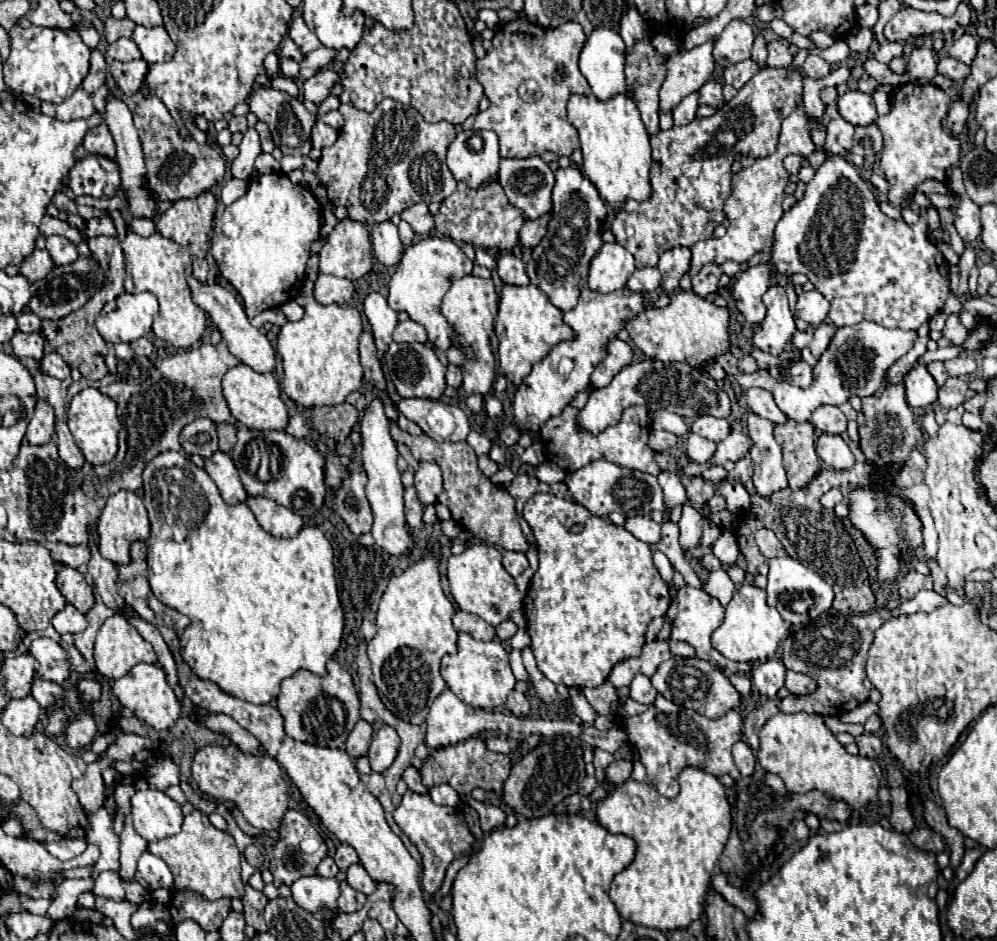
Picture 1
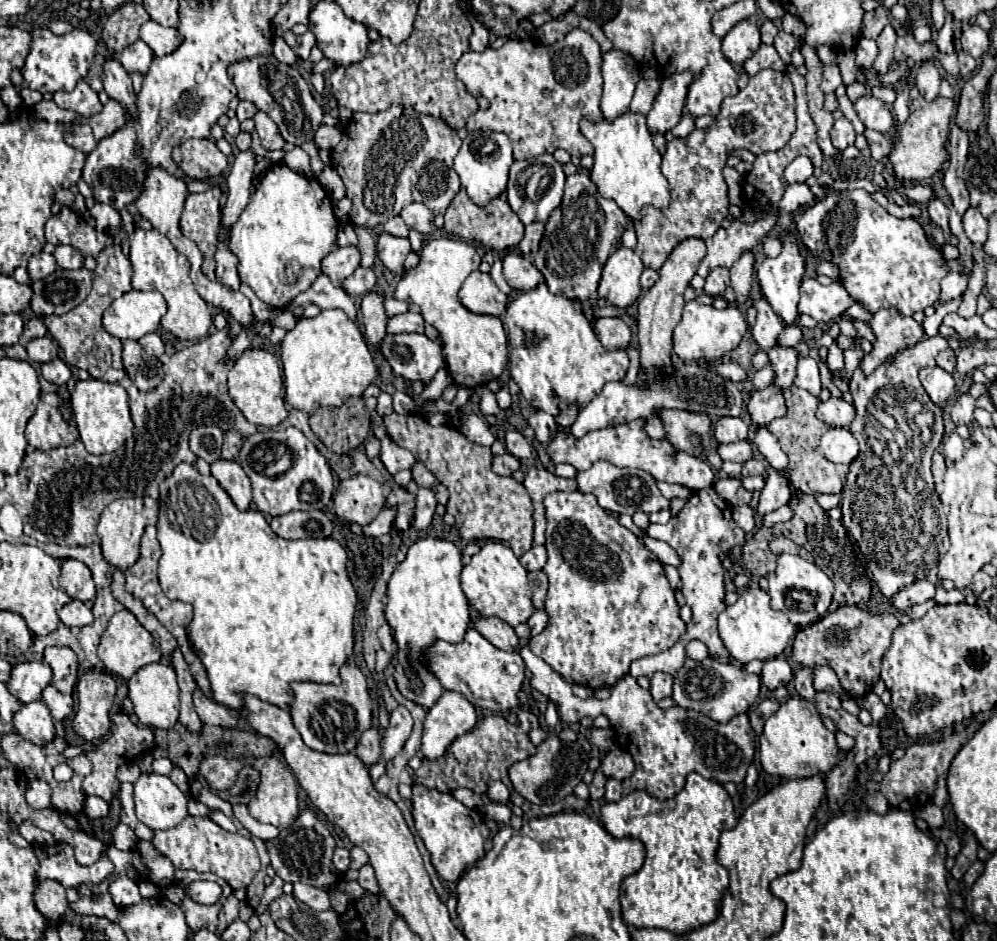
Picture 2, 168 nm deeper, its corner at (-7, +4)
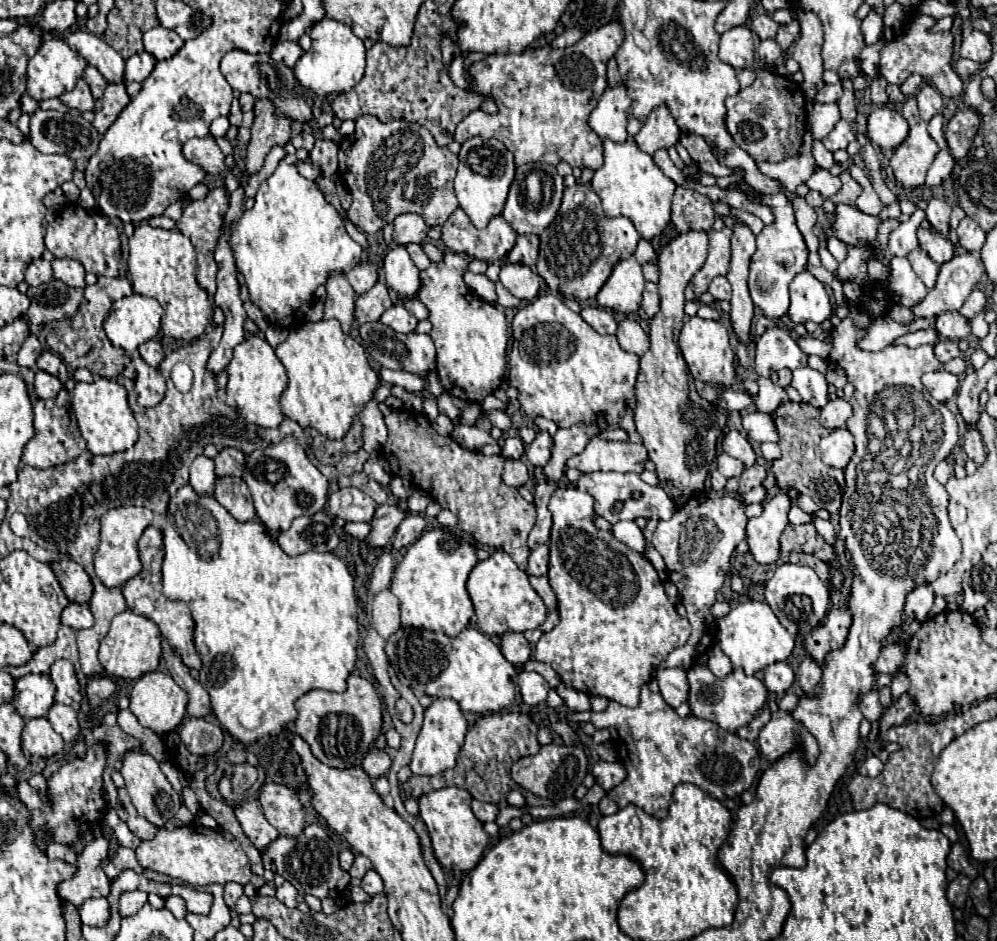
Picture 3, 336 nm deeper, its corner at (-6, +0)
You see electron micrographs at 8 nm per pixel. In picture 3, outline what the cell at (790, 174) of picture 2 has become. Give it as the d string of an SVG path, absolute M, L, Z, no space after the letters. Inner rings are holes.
M781 188L775 194L761 194L761 204L769 206L773 210L773 224L765 226L763 232L757 236L757 252L751 258L751 274L749 274L749 292L755 302L763 310L763 314L771 320L777 320L787 314L789 310L789 284L791 280L805 270L807 266L807 246L805 240L795 226L793 208L791 202L785 196L785 190Z

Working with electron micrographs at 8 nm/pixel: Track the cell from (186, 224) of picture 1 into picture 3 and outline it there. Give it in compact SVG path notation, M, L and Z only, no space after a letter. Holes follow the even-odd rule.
M213 188L209 190L209 194L203 198L203 200L193 200L181 214L181 218L177 220L177 230L187 236L191 240L191 244L195 246L195 252L197 252L197 282L203 290L207 290L209 296L213 296L217 289L216 274L217 264L213 260L213 250L215 250L215 244L217 244L217 238L219 238L219 232L221 232L221 224L223 224L223 214L227 210L227 204L229 204L229 198L225 194L223 188Z

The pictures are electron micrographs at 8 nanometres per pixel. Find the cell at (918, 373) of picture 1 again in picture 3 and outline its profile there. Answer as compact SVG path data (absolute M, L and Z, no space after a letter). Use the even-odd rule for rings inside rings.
M943 368L937 370L937 372L929 372L921 378L923 386L929 390L929 394L939 400L939 402L947 402L955 396L957 388L959 388L959 380L955 374L949 374L945 372Z

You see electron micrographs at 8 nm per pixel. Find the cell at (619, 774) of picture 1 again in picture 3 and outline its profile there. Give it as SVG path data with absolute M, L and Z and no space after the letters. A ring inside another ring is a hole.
M597 762L593 766L593 776L595 776L595 782L603 788L603 790L611 790L615 788L617 784L621 784L627 776L627 770L621 762Z

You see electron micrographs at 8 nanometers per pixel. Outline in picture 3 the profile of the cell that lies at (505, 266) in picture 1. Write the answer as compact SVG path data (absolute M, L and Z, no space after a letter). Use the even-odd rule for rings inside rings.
M507 262L499 274L501 284L519 300L533 300L541 288L541 276L531 272L529 266Z

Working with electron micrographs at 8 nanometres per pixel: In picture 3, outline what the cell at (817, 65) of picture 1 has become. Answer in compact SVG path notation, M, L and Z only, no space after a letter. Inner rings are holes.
M825 84L819 92L817 92L817 98L815 102L837 102L841 98L843 90L841 90L841 84Z

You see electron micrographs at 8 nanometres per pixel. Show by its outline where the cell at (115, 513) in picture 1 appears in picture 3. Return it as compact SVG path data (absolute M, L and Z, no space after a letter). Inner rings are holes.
M137 506L111 508L101 516L101 544L95 554L95 572L105 586L109 588L123 586L129 578L139 574L141 562L137 554L137 540L141 532L151 524L151 520L153 512L149 508L137 508Z

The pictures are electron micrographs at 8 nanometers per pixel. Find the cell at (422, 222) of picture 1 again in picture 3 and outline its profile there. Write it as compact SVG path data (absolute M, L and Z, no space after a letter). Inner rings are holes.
M401 214L393 222L397 244L423 244L427 240L427 224L419 214Z

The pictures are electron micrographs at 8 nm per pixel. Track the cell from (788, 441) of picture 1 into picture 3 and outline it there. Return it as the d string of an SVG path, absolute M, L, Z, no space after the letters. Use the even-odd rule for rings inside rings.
M783 402L775 412L773 412L773 422L777 426L777 434L779 434L779 448L783 452L783 456L779 460L773 462L771 470L775 474L777 486L785 492L787 488L797 488L801 494L811 496L815 502L827 506L827 510L831 512L831 520L837 518L839 514L839 506L841 506L841 494L845 488L845 480L843 480L843 470L825 466L821 462L821 452L819 452L819 440L821 436L829 434L829 430L825 430L819 422L819 410L811 404L805 402Z

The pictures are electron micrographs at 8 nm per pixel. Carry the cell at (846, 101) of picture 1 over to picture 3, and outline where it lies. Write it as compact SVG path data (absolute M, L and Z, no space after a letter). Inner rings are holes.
M877 106L867 118L867 136L881 150L895 150L907 136L905 118L889 106Z

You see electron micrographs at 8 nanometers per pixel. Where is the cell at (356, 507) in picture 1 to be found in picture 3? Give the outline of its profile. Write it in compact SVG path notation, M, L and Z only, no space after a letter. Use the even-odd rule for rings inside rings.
M341 488L329 496L329 510L347 522L371 522L377 502L359 488Z

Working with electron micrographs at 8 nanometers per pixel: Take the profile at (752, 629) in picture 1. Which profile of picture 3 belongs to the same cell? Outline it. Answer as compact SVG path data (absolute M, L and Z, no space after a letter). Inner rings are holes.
M757 600L737 604L727 616L723 616L717 622L715 638L717 638L717 644L721 646L721 650L733 662L733 668L743 668L745 674L749 674L749 676L753 676L757 670L763 670L765 666L769 666L773 662L787 660L795 646L793 636L785 630L785 626L781 626L777 616L771 612L769 604L757 602Z

